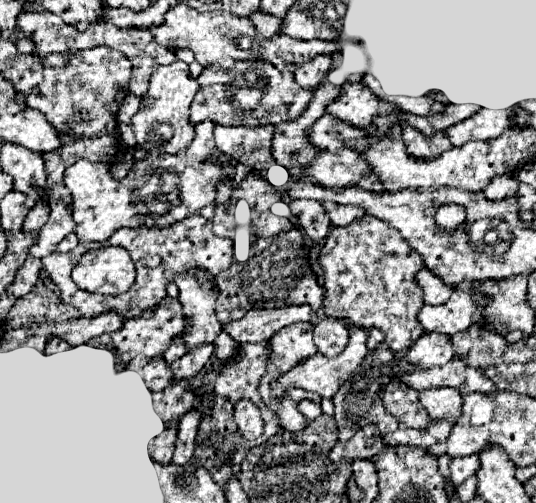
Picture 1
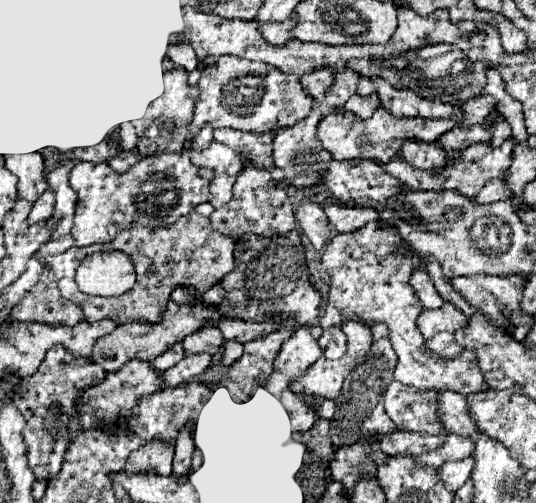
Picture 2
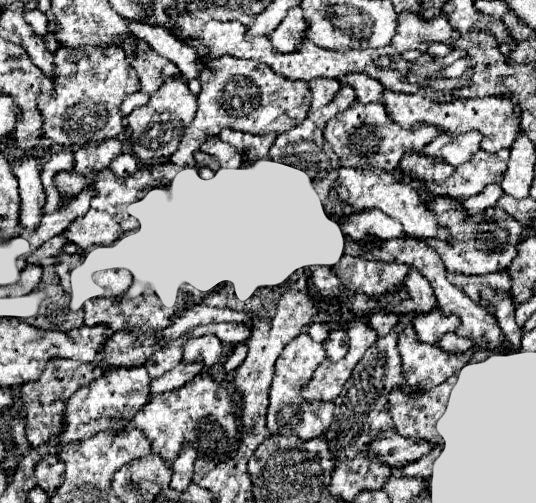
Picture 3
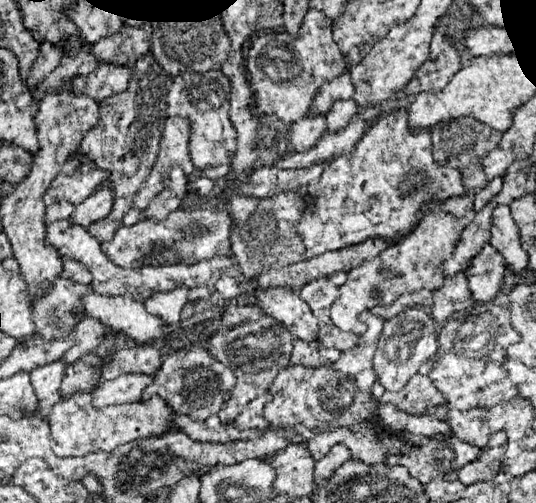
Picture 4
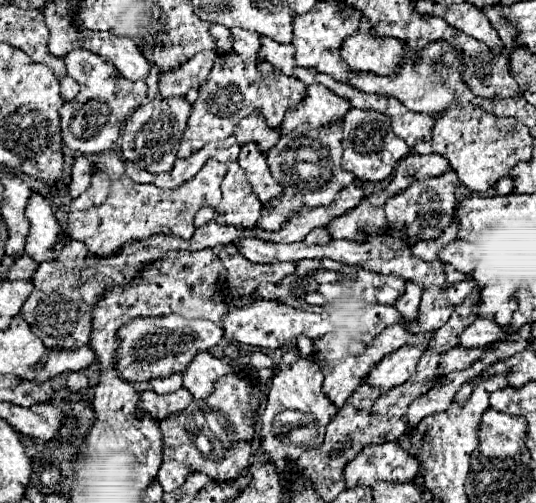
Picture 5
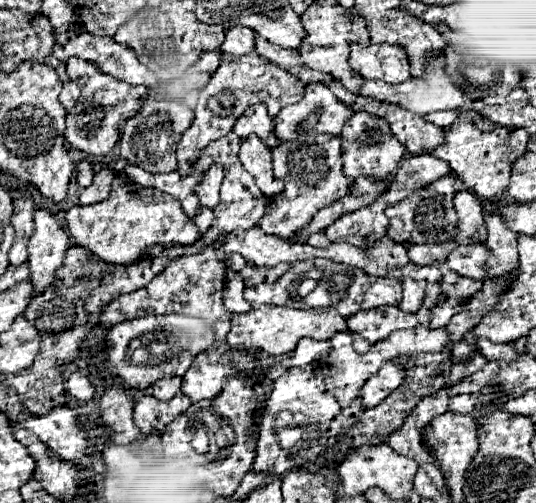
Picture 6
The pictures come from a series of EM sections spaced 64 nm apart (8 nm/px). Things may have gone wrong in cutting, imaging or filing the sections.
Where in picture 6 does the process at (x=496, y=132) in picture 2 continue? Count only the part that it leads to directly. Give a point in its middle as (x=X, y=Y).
(x=482, y=160)

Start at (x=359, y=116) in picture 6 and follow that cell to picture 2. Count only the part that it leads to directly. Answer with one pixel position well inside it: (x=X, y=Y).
(x=376, y=140)

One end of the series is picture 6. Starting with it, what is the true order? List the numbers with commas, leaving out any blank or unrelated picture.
6, 5, 4, 3, 2, 1

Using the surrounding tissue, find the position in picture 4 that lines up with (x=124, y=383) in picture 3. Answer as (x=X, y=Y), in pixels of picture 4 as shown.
(x=376, y=89)

